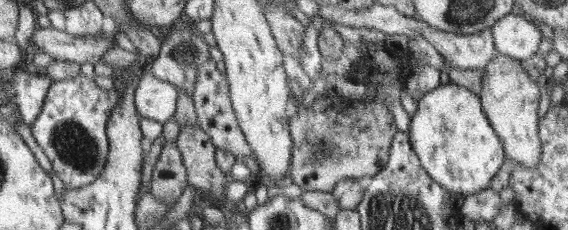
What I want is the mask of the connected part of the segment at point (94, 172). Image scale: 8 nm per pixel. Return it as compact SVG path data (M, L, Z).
M80 73L73 79L53 81L38 118L32 123L32 136L51 161L52 170L67 188L80 188L97 181L109 161L107 134L112 109L122 93L116 88L103 90Z

